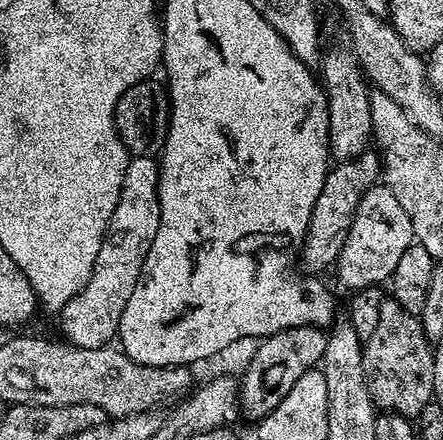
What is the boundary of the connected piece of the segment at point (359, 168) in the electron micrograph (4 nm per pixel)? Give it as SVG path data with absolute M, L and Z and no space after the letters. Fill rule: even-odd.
M366 149L359 157L338 162L337 167L329 167L325 173L323 189L319 193L319 201L315 201L315 209L311 213L309 234L305 236L299 247L299 263L306 267L306 272L321 273L336 264L339 253L347 241L347 233L351 229L353 215L365 195L378 182L383 168L378 152Z

